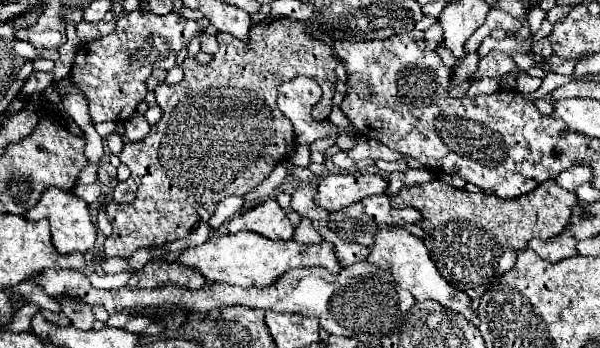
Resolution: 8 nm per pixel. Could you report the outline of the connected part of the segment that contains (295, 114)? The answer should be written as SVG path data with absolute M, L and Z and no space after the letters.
M305 76L289 79L279 87L277 107L293 123L295 145L311 145L317 139L335 137L339 133L339 129L329 119L317 121L311 117L311 109L321 96L322 89L319 84Z

